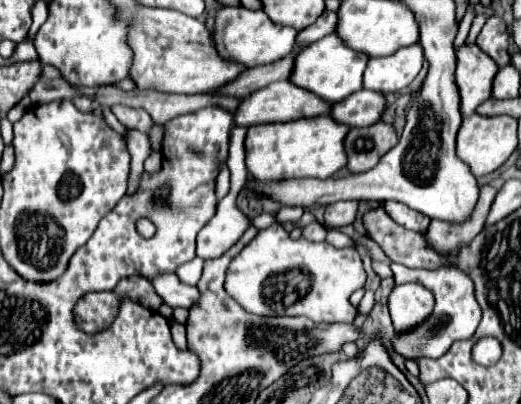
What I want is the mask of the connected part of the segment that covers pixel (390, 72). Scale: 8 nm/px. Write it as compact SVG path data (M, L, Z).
M420 44L400 48L386 58L370 58L368 68L364 70L364 88L382 94L400 92L418 76L420 68L422 68Z

